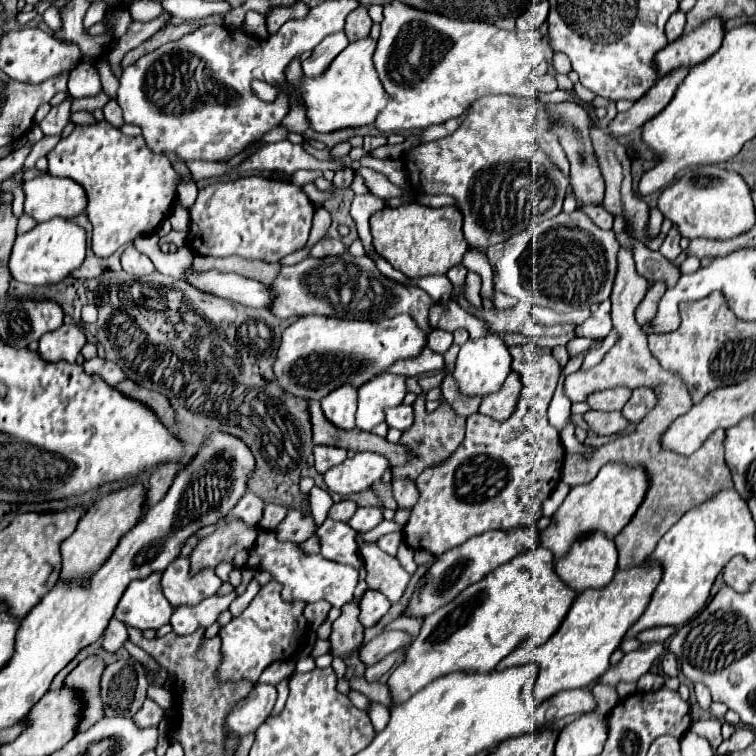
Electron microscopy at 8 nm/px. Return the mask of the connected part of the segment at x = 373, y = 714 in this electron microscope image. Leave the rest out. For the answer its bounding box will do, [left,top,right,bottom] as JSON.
[369,704,389,734]

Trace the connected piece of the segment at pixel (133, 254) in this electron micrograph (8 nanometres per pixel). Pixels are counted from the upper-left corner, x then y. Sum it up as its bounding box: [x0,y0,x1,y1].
[121,246,155,276]

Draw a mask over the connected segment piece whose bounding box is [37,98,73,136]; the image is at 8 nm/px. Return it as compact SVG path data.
M65 98L59 106L51 108L51 112L37 124L45 136L59 136L59 134L63 132L65 124L69 122L71 100L73 100L73 98Z

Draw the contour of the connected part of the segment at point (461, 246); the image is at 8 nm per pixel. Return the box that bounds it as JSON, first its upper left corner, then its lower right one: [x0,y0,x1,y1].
[371,204,467,278]

